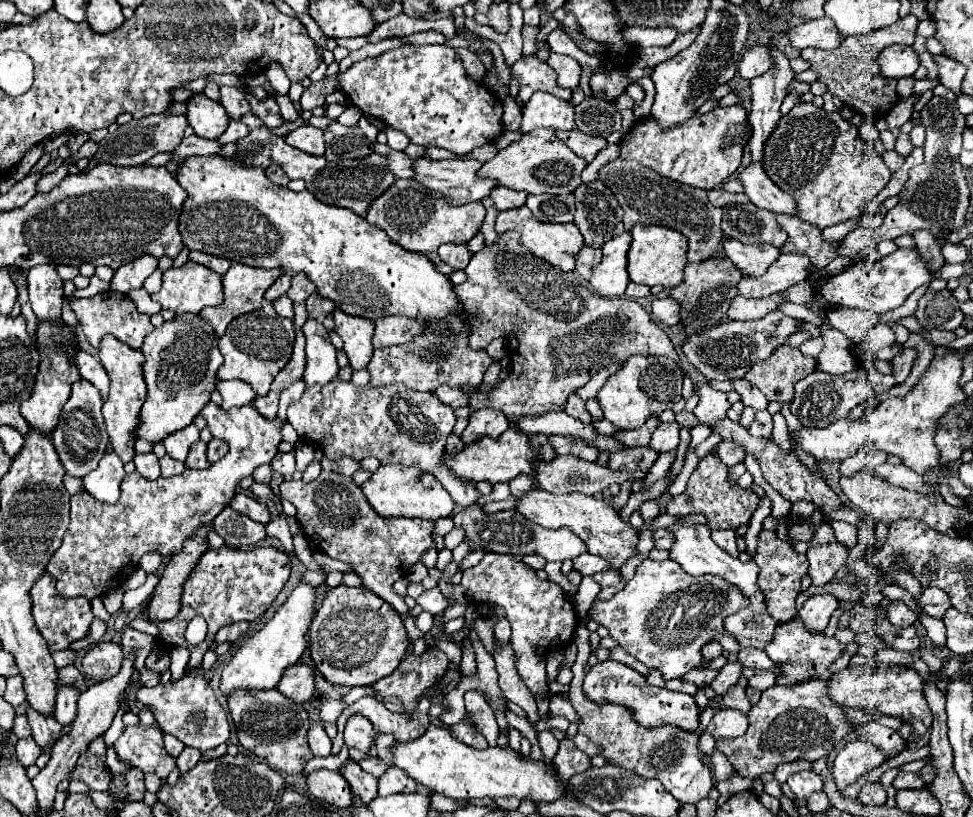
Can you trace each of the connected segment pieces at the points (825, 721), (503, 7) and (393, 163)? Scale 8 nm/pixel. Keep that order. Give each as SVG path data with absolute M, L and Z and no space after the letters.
M808 681L808 683L800 683L800 685L774 685L766 691L762 691L762 699L756 705L752 705L752 709L748 713L748 721L750 721L750 727L742 737L718 739L716 749L728 757L728 761L732 763L732 767L736 769L738 775L750 777L750 779L760 777L762 773L774 773L780 763L798 761L798 759L818 761L820 757L838 749L846 741L846 737L852 735L852 731L854 731L854 727L846 719L844 711L828 699L826 681Z
M502 1L500 5L492 5L490 11L482 17L476 17L478 23L490 25L498 33L506 33L510 29L510 17L508 17L508 1Z
M378 141L374 143L374 151L380 153L380 155L384 155L384 157L388 159L388 167L390 167L390 171L392 171L396 177L408 179L408 177L414 175L414 173L412 173L412 159L410 159L406 153L394 151L394 149L390 149L388 145L382 145L382 143L378 143Z

